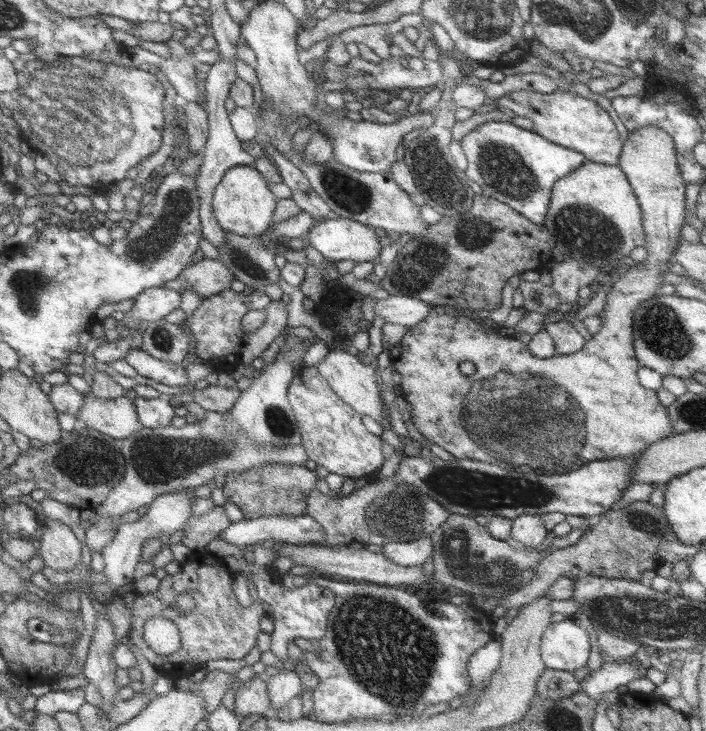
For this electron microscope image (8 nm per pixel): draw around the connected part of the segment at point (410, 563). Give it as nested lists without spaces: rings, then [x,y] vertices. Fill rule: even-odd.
[[[431,537],[415,542],[390,542],[382,546],[382,553],[394,564],[402,567],[420,567],[433,556],[434,544]]]

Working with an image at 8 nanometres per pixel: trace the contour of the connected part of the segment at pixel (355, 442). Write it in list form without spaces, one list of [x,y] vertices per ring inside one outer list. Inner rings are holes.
[[[315,366],[299,368],[290,383],[288,398],[297,418],[301,445],[310,460],[346,479],[364,478],[381,468],[385,462],[382,455],[383,441],[366,429],[362,415],[330,388]]]

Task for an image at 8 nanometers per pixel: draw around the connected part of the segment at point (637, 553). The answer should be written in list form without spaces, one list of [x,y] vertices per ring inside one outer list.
[[[632,502],[624,508],[610,510],[600,516],[599,522],[589,531],[574,541],[576,546],[568,546],[548,553],[536,566],[536,574],[533,574],[528,582],[521,582],[520,587],[512,590],[511,594],[499,598],[500,606],[510,609],[529,604],[547,594],[548,587],[574,567],[579,568],[580,574],[584,575],[641,582],[644,572],[655,571],[663,562],[658,555],[658,547],[662,540],[674,542],[676,536],[670,530],[661,508],[656,508],[649,502]]]

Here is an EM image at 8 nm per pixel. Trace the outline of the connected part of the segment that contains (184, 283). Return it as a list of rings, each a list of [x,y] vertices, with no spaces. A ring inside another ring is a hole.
[[[205,257],[202,261],[192,264],[178,278],[167,282],[167,286],[181,292],[180,294],[183,294],[184,288],[192,287],[203,300],[221,294],[223,290],[230,288],[235,279],[234,273],[218,258]]]

